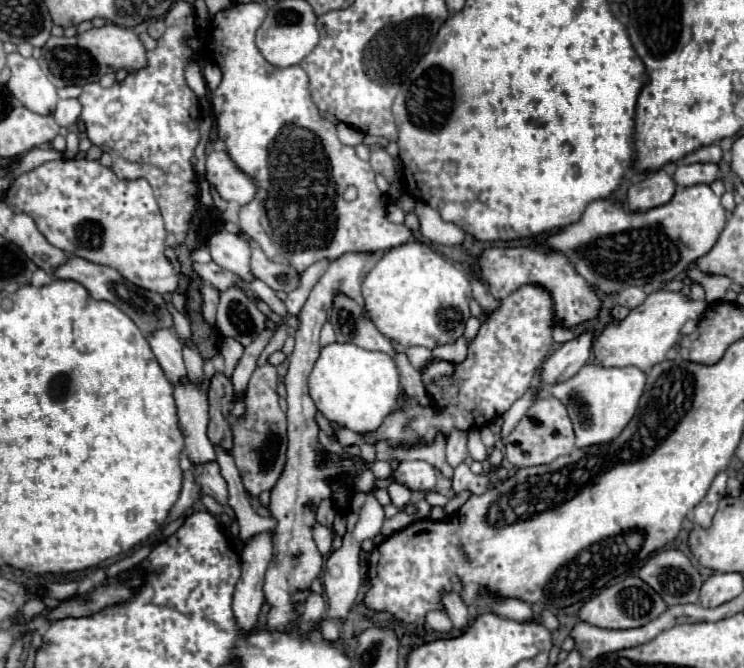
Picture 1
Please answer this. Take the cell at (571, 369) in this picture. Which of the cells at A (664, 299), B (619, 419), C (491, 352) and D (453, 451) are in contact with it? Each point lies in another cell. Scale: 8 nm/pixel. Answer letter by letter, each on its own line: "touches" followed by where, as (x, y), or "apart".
A: touches (592, 347)
B: touches (570, 377)
C: touches (545, 361)
D: apart

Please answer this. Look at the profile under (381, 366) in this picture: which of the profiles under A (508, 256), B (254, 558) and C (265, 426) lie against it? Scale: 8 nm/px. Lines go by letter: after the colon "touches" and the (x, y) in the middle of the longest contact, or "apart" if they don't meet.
A: apart
B: apart
C: apart

